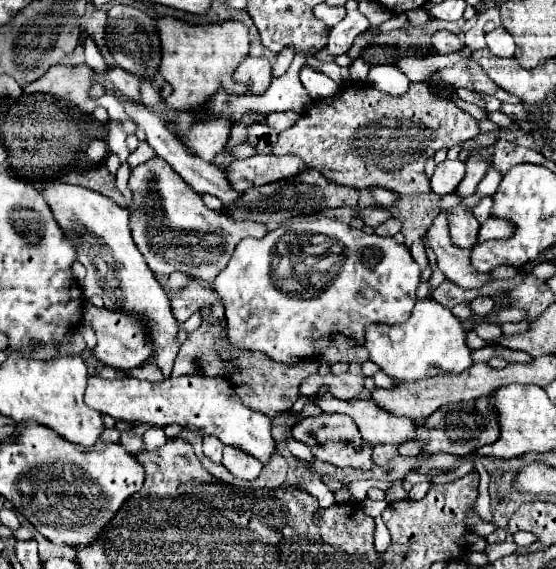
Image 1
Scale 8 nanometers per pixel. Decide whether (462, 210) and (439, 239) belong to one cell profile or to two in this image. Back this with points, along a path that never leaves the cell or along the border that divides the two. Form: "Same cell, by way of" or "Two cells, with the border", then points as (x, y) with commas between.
Two cells, with the border (447, 212), (449, 213), (449, 234), (451, 235), (453, 244), (456, 245), (457, 248), (461, 247), (465, 250), (471, 250)

